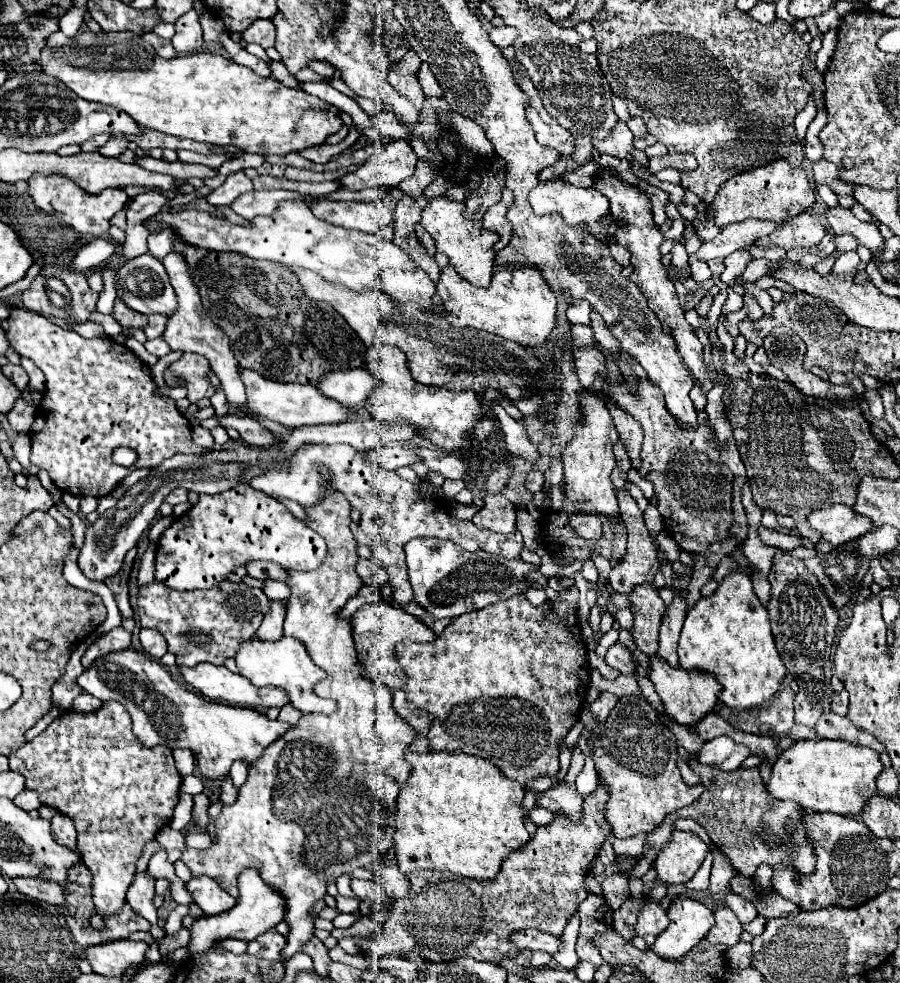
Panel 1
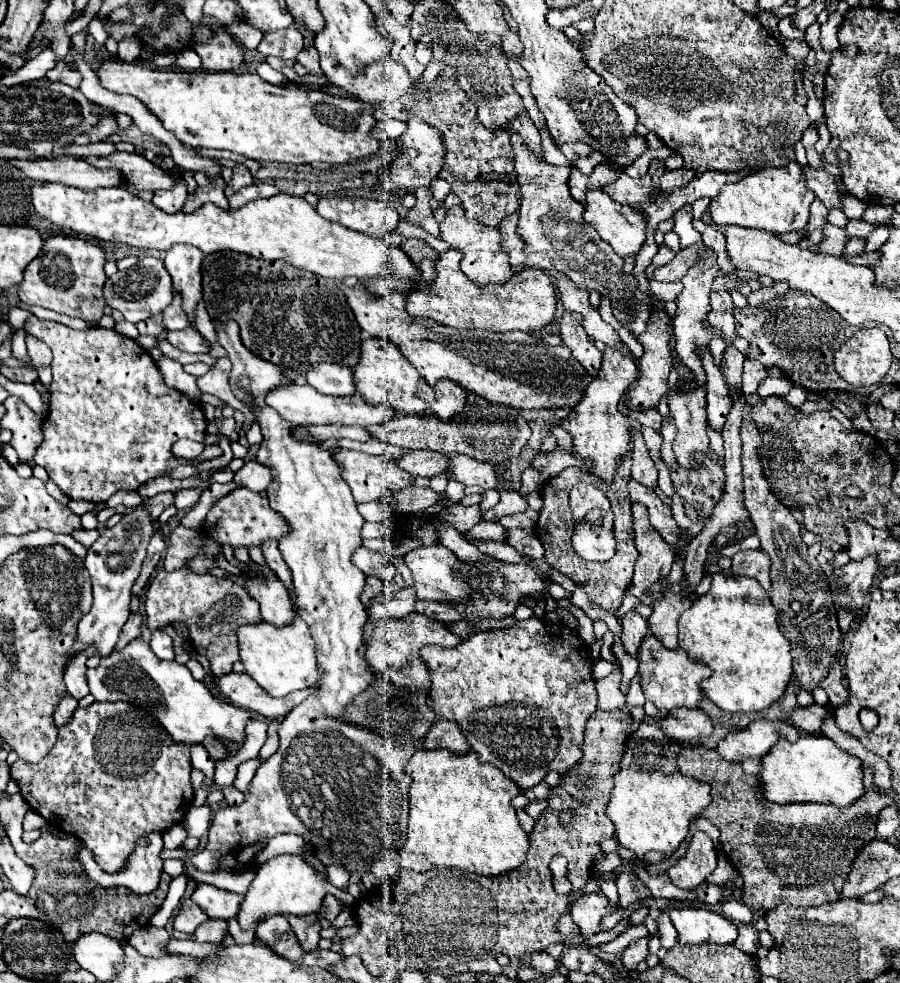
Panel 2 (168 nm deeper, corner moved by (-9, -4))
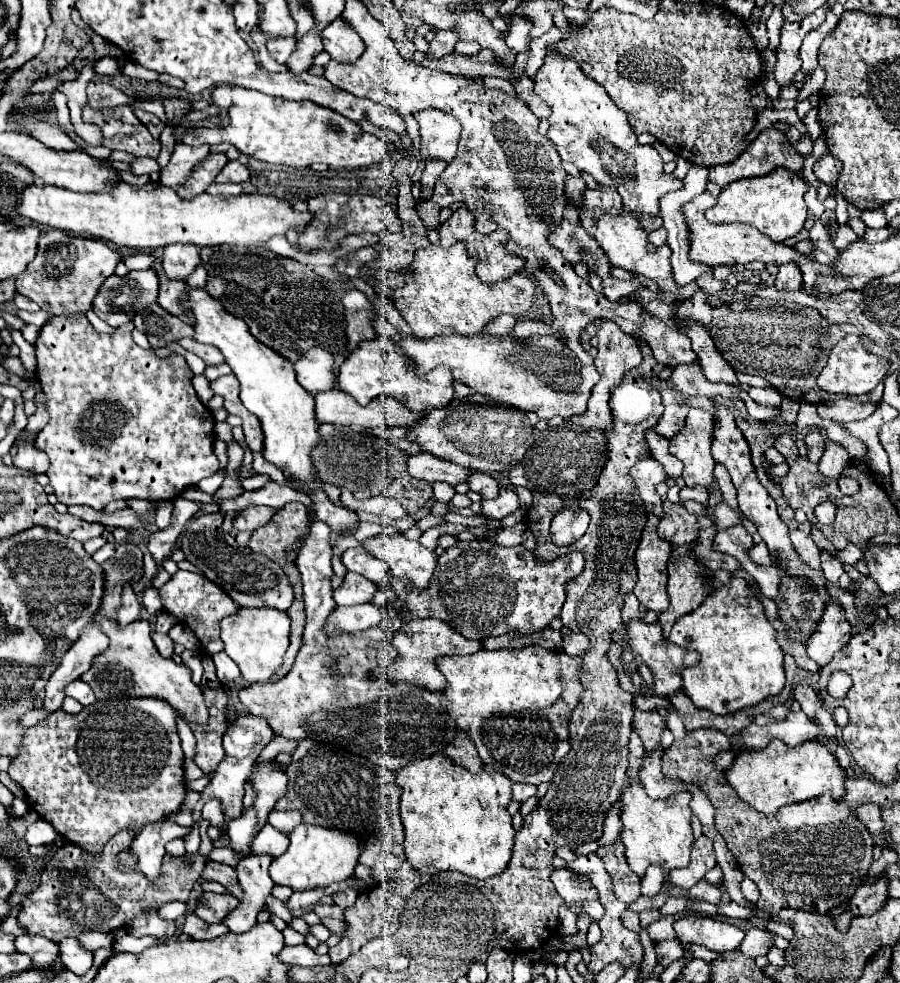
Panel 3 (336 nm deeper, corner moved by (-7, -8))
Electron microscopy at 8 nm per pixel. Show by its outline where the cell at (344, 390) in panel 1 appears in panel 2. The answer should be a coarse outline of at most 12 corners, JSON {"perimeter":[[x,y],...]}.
{"perimeter":[[320,363],[306,383],[324,395],[354,395],[352,371]]}

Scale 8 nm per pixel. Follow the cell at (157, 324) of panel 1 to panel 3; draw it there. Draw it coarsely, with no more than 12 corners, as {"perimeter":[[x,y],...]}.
{"perimeter":[[156,265],[160,275],[160,303],[180,321],[192,325],[192,313],[180,303],[184,281],[170,281]]}

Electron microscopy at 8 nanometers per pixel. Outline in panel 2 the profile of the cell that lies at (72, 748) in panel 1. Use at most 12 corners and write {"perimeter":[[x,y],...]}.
{"perimeter":[[124,701],[78,707],[10,775],[106,873],[194,801],[190,747]]}

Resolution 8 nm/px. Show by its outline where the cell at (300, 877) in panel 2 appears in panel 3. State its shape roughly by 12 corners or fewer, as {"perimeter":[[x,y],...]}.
{"perimeter":[[300,823],[274,883],[308,891],[354,875],[356,835]]}

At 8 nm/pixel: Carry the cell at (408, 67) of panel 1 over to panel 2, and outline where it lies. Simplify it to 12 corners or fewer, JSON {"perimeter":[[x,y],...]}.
{"perimeter":[[427,34],[416,45],[416,59],[428,65],[433,41]]}

